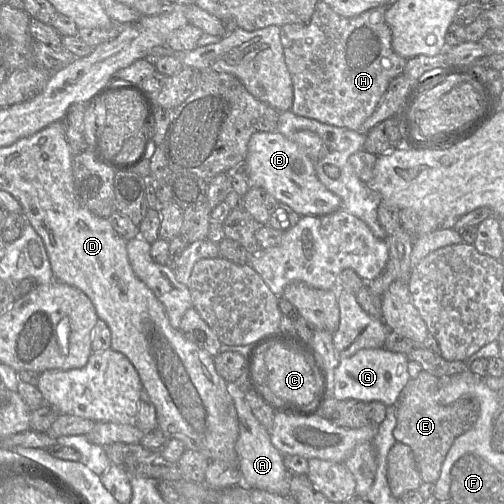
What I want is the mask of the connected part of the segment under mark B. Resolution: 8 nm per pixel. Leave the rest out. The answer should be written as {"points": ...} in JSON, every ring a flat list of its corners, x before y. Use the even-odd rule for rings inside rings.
{"points":[[278,131,254,133,248,143,245,163,250,187,264,189,300,216,324,216,342,209,341,199,320,182,304,150]]}

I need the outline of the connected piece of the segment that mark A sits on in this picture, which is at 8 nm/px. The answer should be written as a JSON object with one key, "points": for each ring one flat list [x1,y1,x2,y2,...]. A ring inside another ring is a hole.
{"points":[[234,382,227,383,227,391,231,395,237,412,239,421,239,435,235,444,238,458,238,471,241,482,248,487,264,490,278,495,289,495,291,475,301,475,290,473,284,465,283,454,278,451,271,443,269,431,264,428,256,417,252,414,250,407,244,400,244,391,241,391]]}

